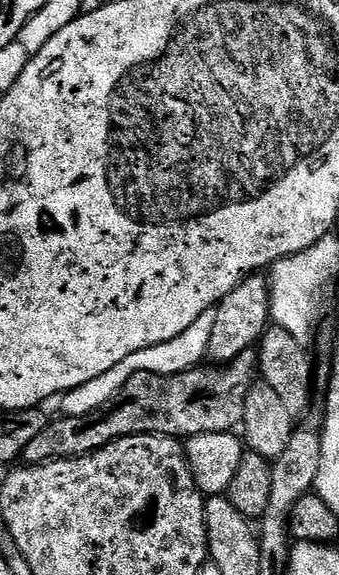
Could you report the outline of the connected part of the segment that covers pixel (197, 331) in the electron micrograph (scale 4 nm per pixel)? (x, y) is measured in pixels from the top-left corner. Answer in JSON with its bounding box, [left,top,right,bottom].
[61,309,216,418]

